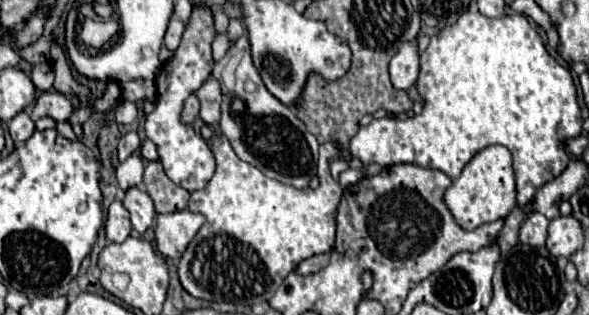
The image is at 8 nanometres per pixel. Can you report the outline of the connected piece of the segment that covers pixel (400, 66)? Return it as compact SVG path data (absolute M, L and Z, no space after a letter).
M417 42L401 44L399 52L393 56L389 64L391 84L397 90L409 90L419 76L419 56L417 56Z

